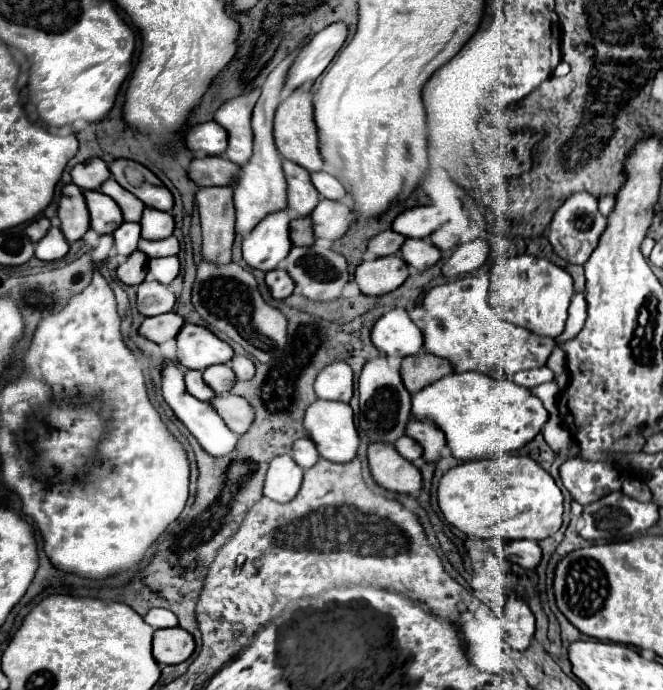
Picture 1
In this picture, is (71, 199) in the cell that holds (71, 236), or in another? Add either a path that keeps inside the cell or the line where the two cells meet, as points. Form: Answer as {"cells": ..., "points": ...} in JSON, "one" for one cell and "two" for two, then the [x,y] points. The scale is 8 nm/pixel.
{"cells":"one","points":[[79,218]]}

